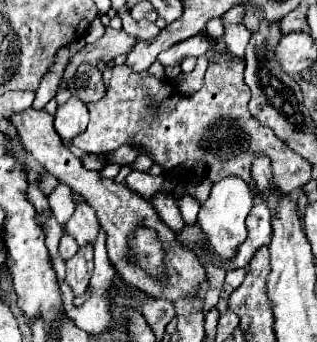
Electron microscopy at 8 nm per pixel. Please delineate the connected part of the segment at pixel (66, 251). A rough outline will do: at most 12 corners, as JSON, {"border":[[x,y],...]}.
{"border":[[69,234],[61,236],[59,256],[69,260],[77,252],[77,242]]}

